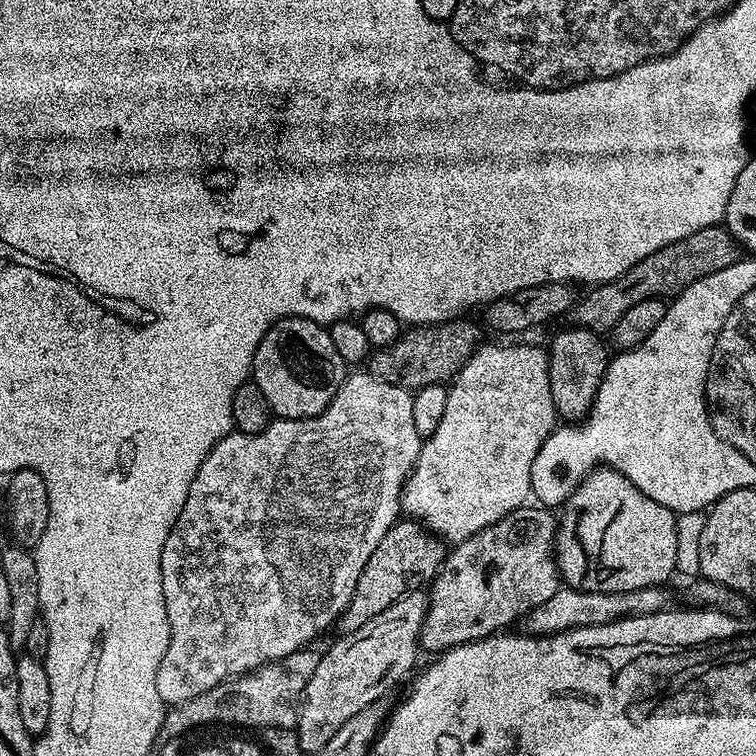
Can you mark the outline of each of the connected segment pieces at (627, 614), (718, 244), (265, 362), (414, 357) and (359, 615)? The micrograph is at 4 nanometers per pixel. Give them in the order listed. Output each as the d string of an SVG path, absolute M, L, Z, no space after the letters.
M655 584L642 590L618 590L617 592L591 592L561 586L542 606L530 610L522 618L523 631L529 636L553 636L559 632L569 632L575 628L606 626L626 618L646 618L658 614L669 607L672 596L667 587Z
M715 224L709 228L698 230L698 234L690 234L690 238L682 238L678 242L670 242L670 246L662 246L662 250L654 250L642 262L638 262L626 274L614 278L608 284L593 287L577 299L571 313L571 319L582 328L601 334L611 333L614 322L630 310L630 306L642 302L646 298L675 298L682 290L686 290L694 282L706 278L710 274L718 274L718 270L726 270L726 266L741 259L742 249L728 229Z
M291 316L278 321L262 338L262 342L254 354L250 380L251 383L258 386L258 390L262 390L266 402L270 402L273 417L282 420L305 420L322 414L322 410L326 410L326 406L330 406L334 394L338 394L338 390L342 386L345 375L344 359L334 347L327 327L313 320Z
M445 318L439 324L422 324L401 331L400 337L390 347L375 349L369 355L366 361L368 375L409 390L451 381L482 343L481 325L460 319L464 318Z
M411 518L397 519L390 530L382 537L382 542L370 554L370 562L362 566L362 574L358 577L358 586L339 618L338 628L341 633L358 630L358 626L366 626L370 618L382 614L386 606L398 602L403 596L431 585L435 580L446 555L445 541L432 535L422 524Z

